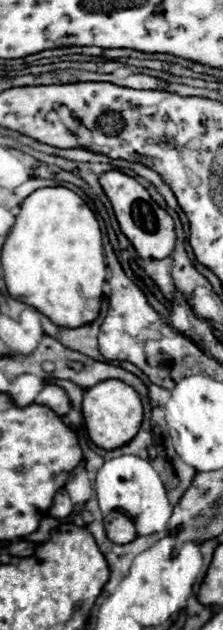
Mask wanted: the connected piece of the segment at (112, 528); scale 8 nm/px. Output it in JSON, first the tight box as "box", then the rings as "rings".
{"box":[104,511,136,545],"rings":[[[110,511],[104,517],[104,525],[106,525],[106,533],[108,539],[112,539],[118,545],[130,543],[132,539],[136,539],[136,529],[134,523],[128,515],[124,515],[122,511]]]}

